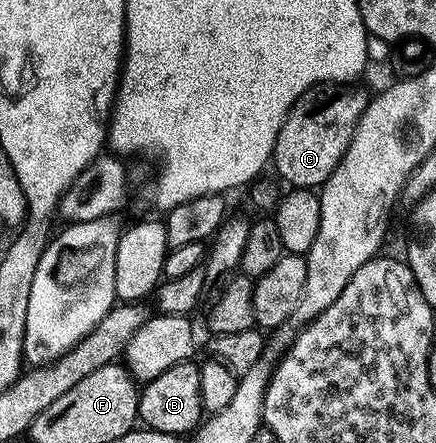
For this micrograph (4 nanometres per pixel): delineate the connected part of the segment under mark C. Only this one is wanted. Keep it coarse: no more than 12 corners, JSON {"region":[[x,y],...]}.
{"region":[[319,84],[292,104],[272,166],[320,188],[367,105],[358,84]]}

